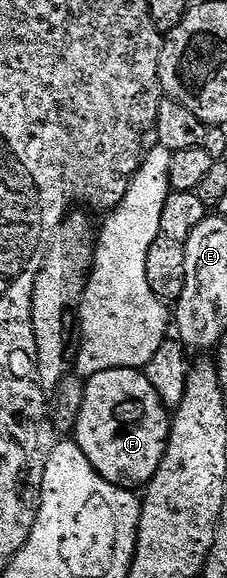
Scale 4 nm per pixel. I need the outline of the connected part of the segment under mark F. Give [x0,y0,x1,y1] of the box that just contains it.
[75,367,170,487]

